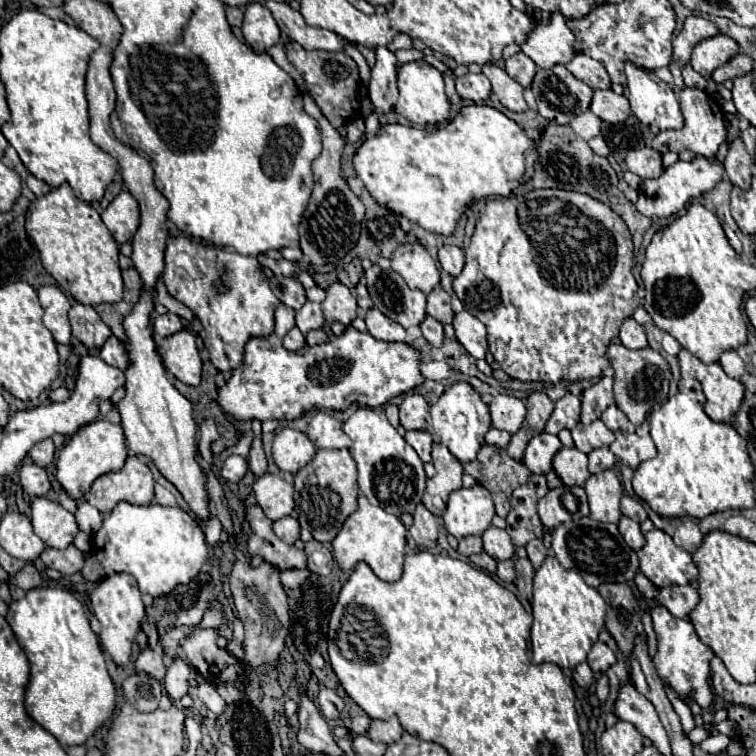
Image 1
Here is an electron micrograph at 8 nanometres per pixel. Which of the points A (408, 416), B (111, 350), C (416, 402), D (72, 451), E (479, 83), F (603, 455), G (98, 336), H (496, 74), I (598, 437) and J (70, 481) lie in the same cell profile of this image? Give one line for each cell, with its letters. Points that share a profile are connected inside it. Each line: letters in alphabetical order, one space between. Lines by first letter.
A C
B
D J
E
F
G
H
I

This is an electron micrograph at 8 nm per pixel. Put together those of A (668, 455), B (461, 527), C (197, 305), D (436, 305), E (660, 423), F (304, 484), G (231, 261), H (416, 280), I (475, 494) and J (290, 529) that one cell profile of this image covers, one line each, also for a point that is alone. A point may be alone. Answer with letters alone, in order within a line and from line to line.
A E
B I
C G
D
F
H
J

